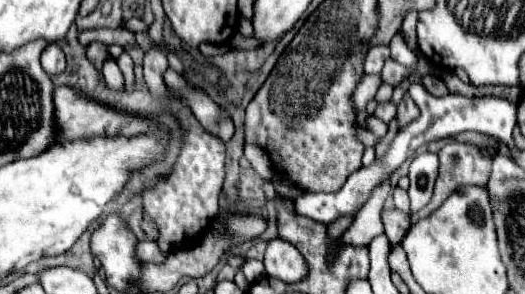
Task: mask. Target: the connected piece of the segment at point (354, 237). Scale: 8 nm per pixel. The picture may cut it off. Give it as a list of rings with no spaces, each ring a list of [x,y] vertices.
[[[390,177],[382,179],[372,195],[368,197],[368,203],[364,203],[364,207],[358,211],[354,223],[344,231],[342,239],[346,243],[352,245],[364,245],[370,243],[376,235],[384,233],[384,223],[382,223],[382,209],[384,209],[384,201],[388,197],[388,193],[392,191],[390,185]]]

